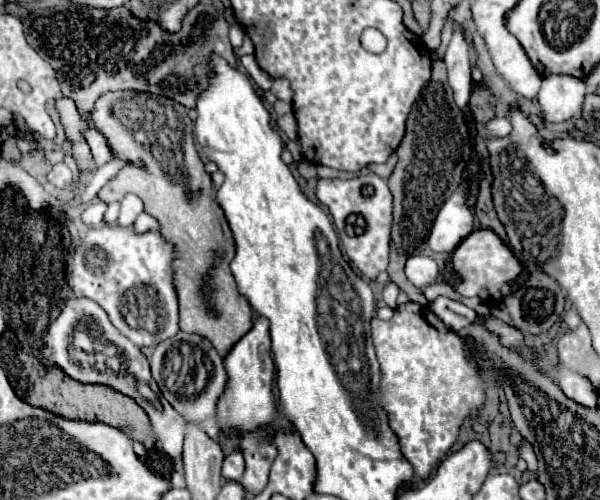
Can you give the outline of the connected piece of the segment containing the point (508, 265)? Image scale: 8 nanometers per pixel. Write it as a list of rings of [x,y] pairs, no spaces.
[[[477,229],[467,235],[451,255],[451,267],[459,277],[453,289],[465,297],[483,297],[489,305],[499,305],[505,297],[513,295],[511,283],[521,275],[521,263],[509,247],[491,229]]]

